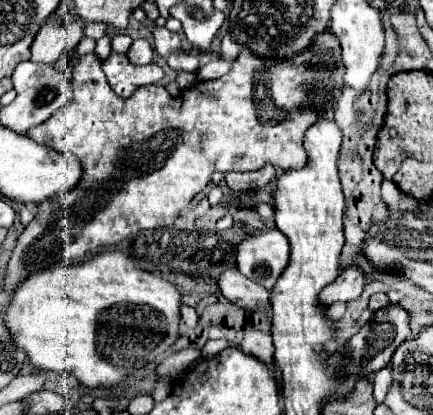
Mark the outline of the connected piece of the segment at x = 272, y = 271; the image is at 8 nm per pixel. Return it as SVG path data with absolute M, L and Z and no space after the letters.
M271 229L267 233L247 237L239 245L237 267L245 277L271 291L275 281L287 267L289 255L289 239L279 229Z

